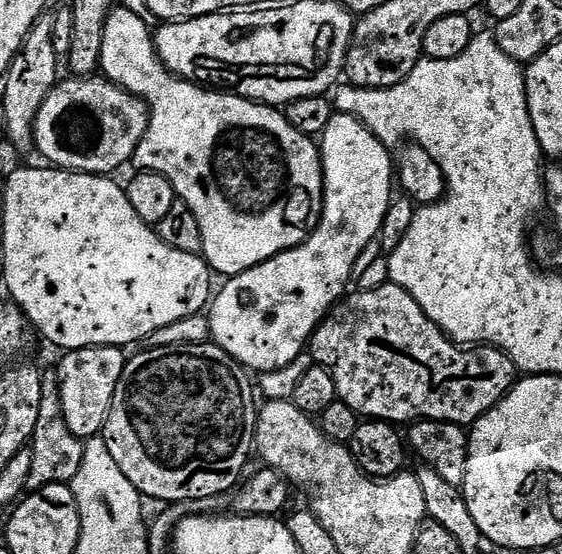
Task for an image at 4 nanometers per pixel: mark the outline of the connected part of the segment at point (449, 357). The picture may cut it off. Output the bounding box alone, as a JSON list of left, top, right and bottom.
[308,281,520,425]

